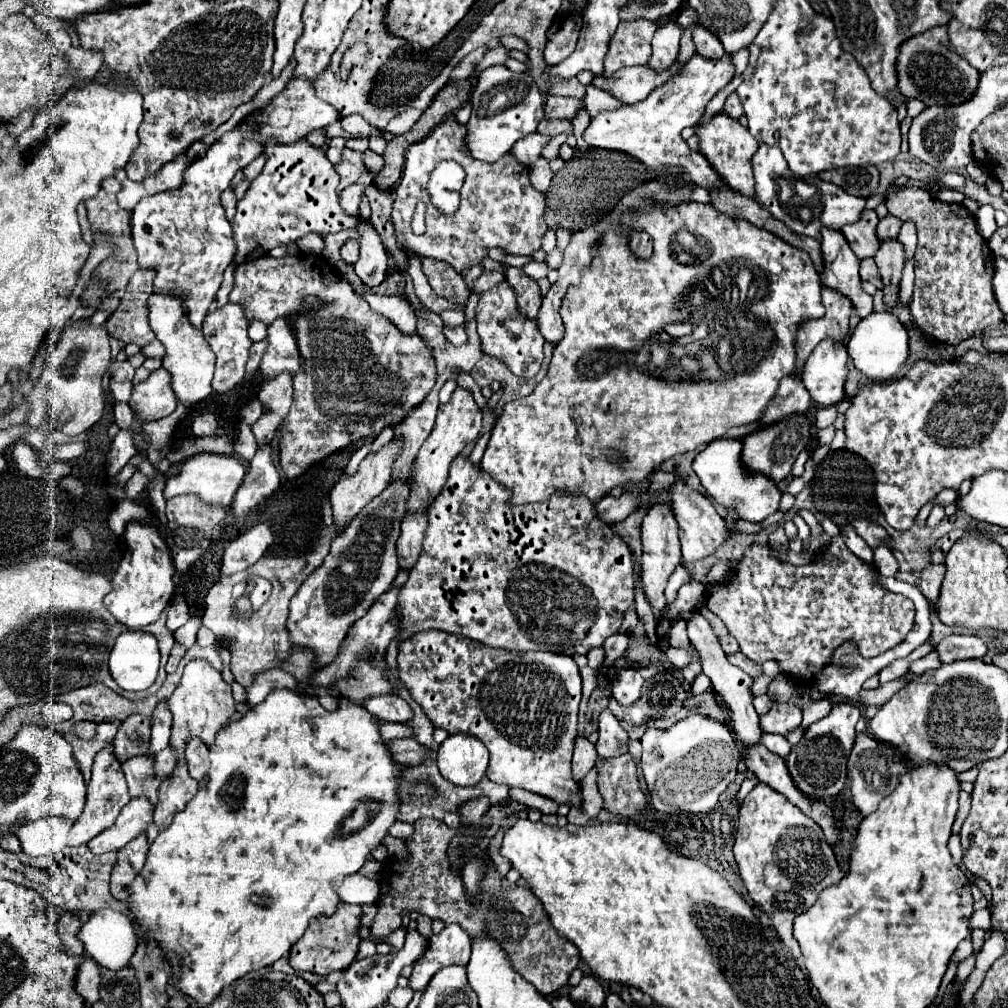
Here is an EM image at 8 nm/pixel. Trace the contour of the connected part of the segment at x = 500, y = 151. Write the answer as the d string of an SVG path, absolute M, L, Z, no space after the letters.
M491 66L479 74L477 86L471 92L471 106L473 106L473 110L471 110L471 118L467 122L465 146L473 158L483 160L483 162L497 162L501 156L505 156L511 150L511 146L519 138L533 134L537 130L539 122L543 120L543 100L541 100L539 88L533 82L533 78L525 72L523 74L511 72L505 66Z

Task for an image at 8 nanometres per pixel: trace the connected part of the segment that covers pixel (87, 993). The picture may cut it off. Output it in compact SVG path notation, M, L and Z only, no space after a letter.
M89 958L83 960L77 974L77 990L89 1004L95 1004L99 1000L99 982L101 982L99 966L93 964L93 960Z

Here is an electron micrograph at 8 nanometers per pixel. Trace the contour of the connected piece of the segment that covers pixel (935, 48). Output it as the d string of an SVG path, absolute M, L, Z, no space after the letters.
M937 26L905 42L899 50L897 76L899 92L907 98L921 100L925 106L957 106L957 102L967 102L979 82L979 72L949 46L947 26Z

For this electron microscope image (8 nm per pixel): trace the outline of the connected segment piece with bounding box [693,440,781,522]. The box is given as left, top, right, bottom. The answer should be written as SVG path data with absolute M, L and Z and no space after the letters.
M713 440L711 444L707 444L703 452L697 454L693 470L701 478L703 488L717 504L721 504L723 508L733 508L743 520L763 522L767 516L779 510L781 492L769 478L761 474L751 474L745 468L741 470L739 452L741 452L741 440Z

